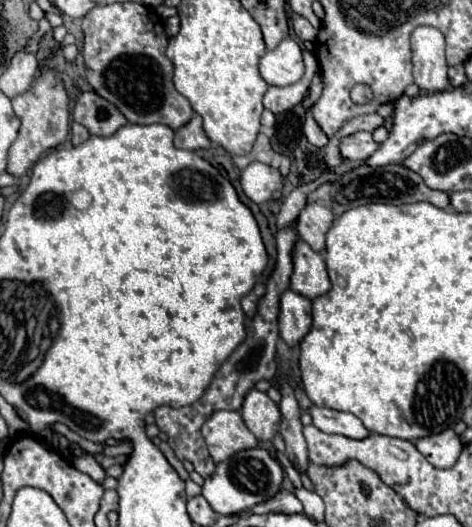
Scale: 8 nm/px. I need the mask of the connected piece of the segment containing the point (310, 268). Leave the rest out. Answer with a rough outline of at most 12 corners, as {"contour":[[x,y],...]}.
{"contour":[[293,246],[291,290],[313,300],[331,288],[325,260]]}

